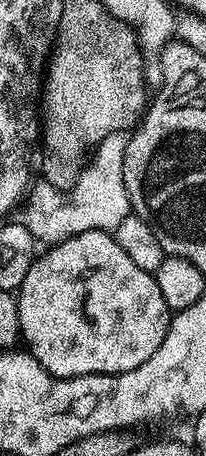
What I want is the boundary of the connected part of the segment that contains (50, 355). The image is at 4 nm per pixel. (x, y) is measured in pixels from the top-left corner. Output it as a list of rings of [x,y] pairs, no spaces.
[[[109,231],[81,233],[79,236],[68,238],[67,241],[47,247],[44,252],[46,253],[43,256],[41,253],[30,265],[22,287],[16,292],[18,330],[21,339],[24,344],[26,340],[25,347],[30,355],[38,359],[40,366],[44,366],[44,370],[48,370],[53,376],[63,378],[67,376],[115,376],[121,372],[136,370],[136,366],[148,362],[148,358],[152,358],[152,354],[156,354],[156,350],[164,342],[164,334],[170,325],[172,313],[164,302],[164,294],[160,294],[160,286],[155,282],[153,275],[140,270],[140,266],[136,266],[136,262],[132,262],[132,258],[128,258],[128,254],[124,254],[124,250],[120,250],[120,246],[114,241],[114,237]]]

